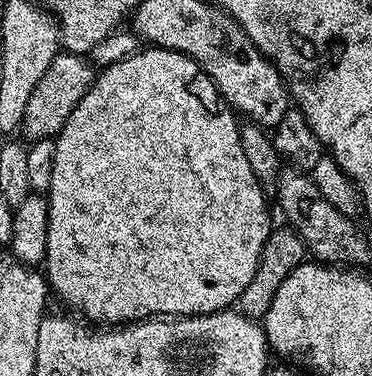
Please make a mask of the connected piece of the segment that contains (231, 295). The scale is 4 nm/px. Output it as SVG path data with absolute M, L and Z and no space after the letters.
M146 46L136 55L100 68L83 101L75 105L75 113L67 117L63 129L55 136L55 161L51 165L51 185L47 192L47 253L43 264L48 290L52 294L54 291L70 307L66 307L70 312L86 315L81 317L97 325L136 323L154 317L206 315L232 308L240 300L243 289L251 285L263 245L275 226L275 220L269 216L265 191L255 173L251 173L247 153L243 153L238 116L217 92L211 77L207 77L199 64L183 53Z

